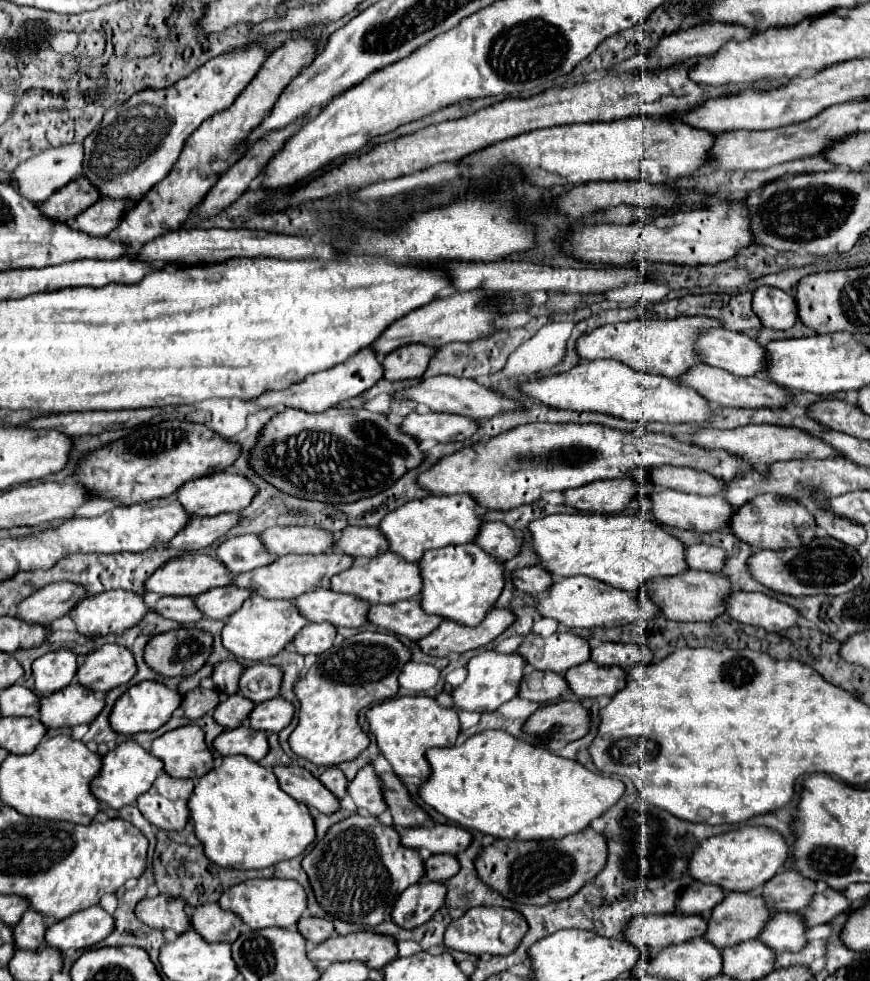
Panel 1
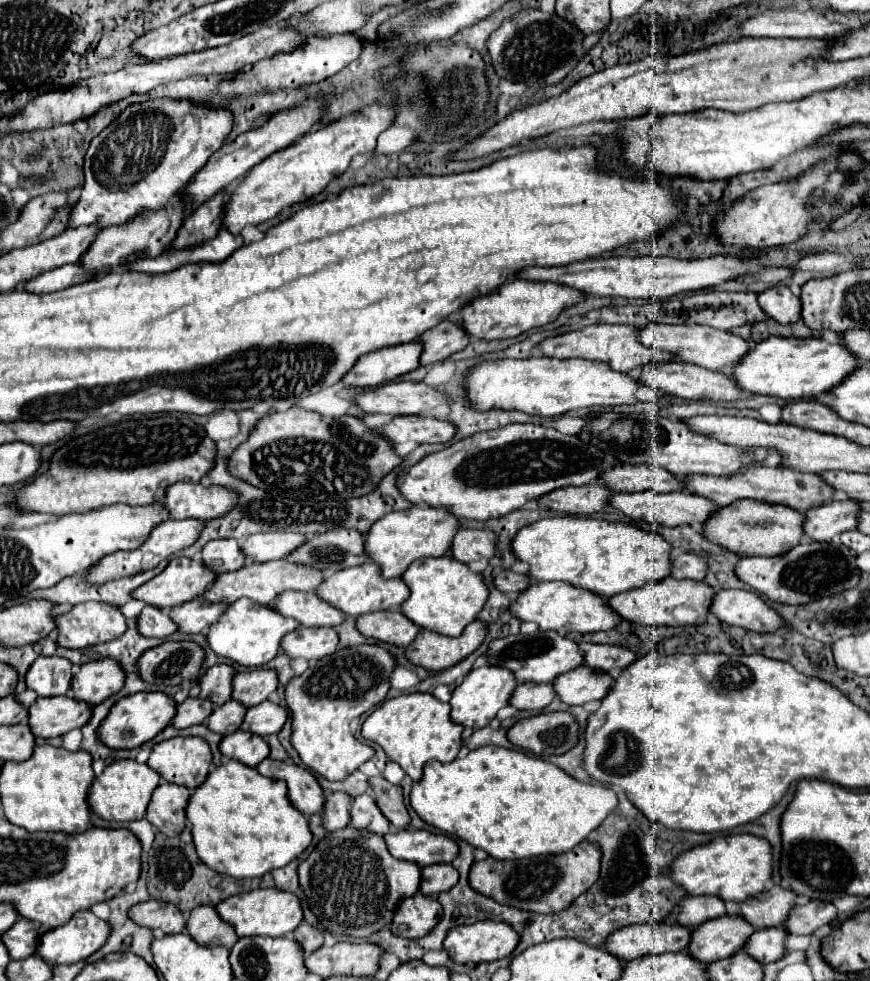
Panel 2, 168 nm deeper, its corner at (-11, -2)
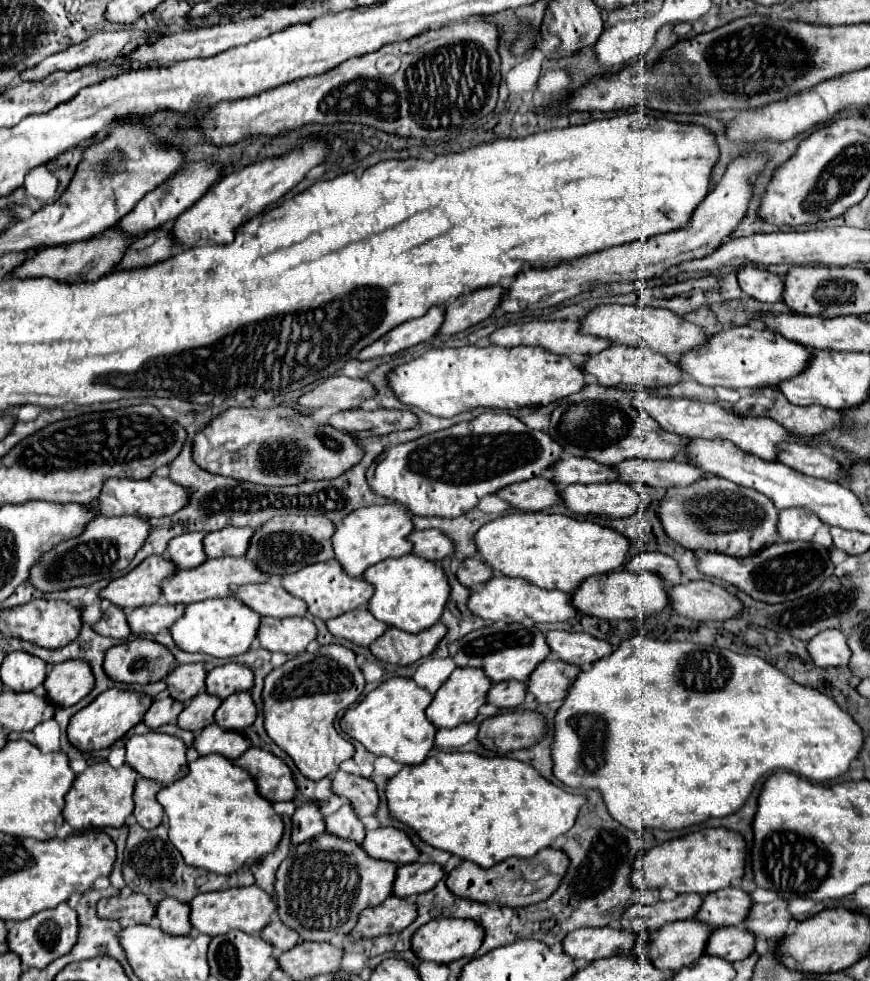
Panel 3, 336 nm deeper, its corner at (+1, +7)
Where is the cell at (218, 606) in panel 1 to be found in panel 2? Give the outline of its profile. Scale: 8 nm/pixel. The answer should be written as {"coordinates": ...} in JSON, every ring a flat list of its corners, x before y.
{"coordinates":[[196,598,182,606,172,608,168,614,178,624,180,632,196,634,196,632,206,632,212,624,216,624,216,620,224,614,226,606,228,604,210,604,204,598]]}

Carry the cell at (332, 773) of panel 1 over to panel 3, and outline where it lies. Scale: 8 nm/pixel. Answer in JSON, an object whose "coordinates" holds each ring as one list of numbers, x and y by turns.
{"coordinates":[[304,803,300,809,296,809,296,813,292,815,292,835,290,841,292,845,304,843,308,839,314,839,316,835,324,833,324,819,320,815,320,809,316,807,316,803]]}

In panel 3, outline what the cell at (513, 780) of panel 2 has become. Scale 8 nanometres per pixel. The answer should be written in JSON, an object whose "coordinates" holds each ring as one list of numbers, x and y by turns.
{"coordinates":[[434,753,426,761,422,761,420,765,404,765,402,771,388,781,388,785,386,785,386,801,388,801,388,815,390,815,390,819,396,819,402,825,408,825,410,829,414,829,414,833,424,843,428,843,430,847,436,847,440,851,446,851,450,855,460,857,462,861,472,861,472,863,488,869,488,867,494,867,496,863,502,863,508,857,534,857,540,849,546,849,556,837,564,835,574,825,578,809,584,805,586,799,580,797,580,795,566,793,564,789,548,783,530,765,526,765,522,761,516,761,516,759,508,759,508,757,480,757,476,753]]}

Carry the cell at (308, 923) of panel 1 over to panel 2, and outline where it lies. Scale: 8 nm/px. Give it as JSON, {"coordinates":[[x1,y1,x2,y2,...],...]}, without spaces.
{"coordinates":[[302,924,296,928,294,938,298,940,298,944,304,948,304,958,306,959,314,950,318,950,324,944,324,932,310,926,310,924]]}

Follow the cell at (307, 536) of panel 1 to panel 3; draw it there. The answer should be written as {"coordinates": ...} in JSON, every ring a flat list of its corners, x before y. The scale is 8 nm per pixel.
{"coordinates":[[226,527,204,537,206,559,214,557,242,557,248,549,248,541,254,529,250,527]]}

